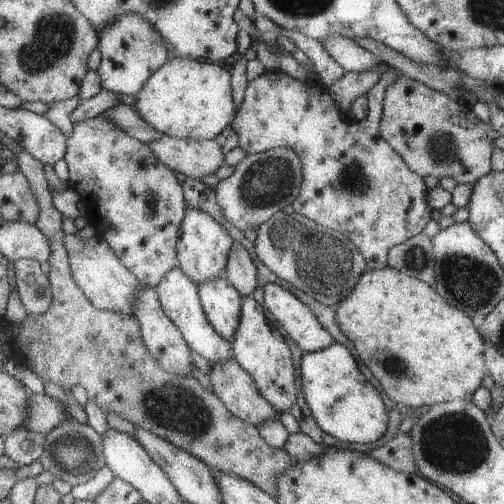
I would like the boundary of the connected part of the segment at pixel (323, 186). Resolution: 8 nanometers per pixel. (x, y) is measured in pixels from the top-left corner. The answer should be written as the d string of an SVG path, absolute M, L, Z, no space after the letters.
M388 69L366 93L368 114L362 120L341 115L326 88L316 80L298 82L282 71L265 71L247 82L244 98L239 104L231 129L239 139L239 147L249 153L263 153L278 146L288 147L298 155L302 165L302 180L289 210L305 216L320 226L348 236L360 251L368 269L387 265L388 250L420 234L431 219L423 177L412 172L378 132L385 90L398 78L398 71Z

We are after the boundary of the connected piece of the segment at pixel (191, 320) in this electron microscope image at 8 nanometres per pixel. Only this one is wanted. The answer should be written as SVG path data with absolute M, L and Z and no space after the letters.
M174 267L163 276L163 279L157 284L155 292L164 316L167 316L167 319L179 330L189 351L198 353L209 363L225 363L230 356L233 357L230 342L216 334L205 319L196 284L185 276L178 267Z

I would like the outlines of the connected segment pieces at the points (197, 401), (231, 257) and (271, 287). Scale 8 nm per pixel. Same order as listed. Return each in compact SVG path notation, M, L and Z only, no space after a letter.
M26 149L18 155L18 166L27 176L31 187L42 208L41 216L36 226L51 240L53 255L50 264L50 282L54 295L54 302L45 314L29 315L21 325L6 325L5 335L15 338L19 350L23 353L22 362L31 368L38 376L47 381L53 381L63 390L71 391L75 385L85 388L87 397L98 405L106 414L107 410L120 415L134 426L151 432L154 436L167 440L176 448L195 456L209 469L230 473L250 484L258 487L273 499L277 497L276 477L285 473L293 464L291 456L284 449L273 449L267 446L259 437L255 427L232 416L221 403L221 400L199 385L192 377L177 377L164 372L150 356L149 350L143 345L141 330L133 316L119 315L111 311L99 311L87 300L86 293L74 280L74 273L70 264L70 254L65 243L63 230L63 214L54 204L49 182L45 176L45 164L34 158Z
M232 240L223 272L228 284L231 284L241 297L249 297L257 285L256 275L255 264L247 250Z
M274 283L265 284L262 290L263 309L273 316L302 353L325 349L334 344L335 340L316 320L311 310L291 292Z

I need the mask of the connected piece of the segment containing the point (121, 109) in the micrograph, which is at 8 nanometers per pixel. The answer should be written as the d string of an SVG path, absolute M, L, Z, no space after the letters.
M118 103L114 108L108 109L101 115L113 121L119 129L123 129L128 135L142 144L150 145L155 140L162 138L162 135L145 122L131 106Z

